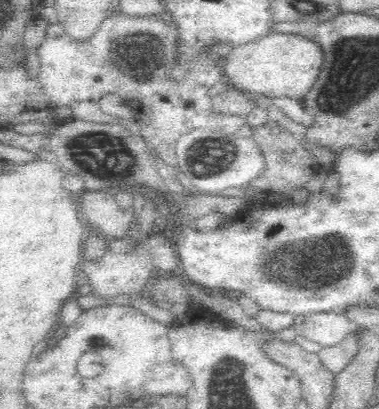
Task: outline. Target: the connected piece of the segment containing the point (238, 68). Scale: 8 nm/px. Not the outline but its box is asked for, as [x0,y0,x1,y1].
[222,34,324,98]

